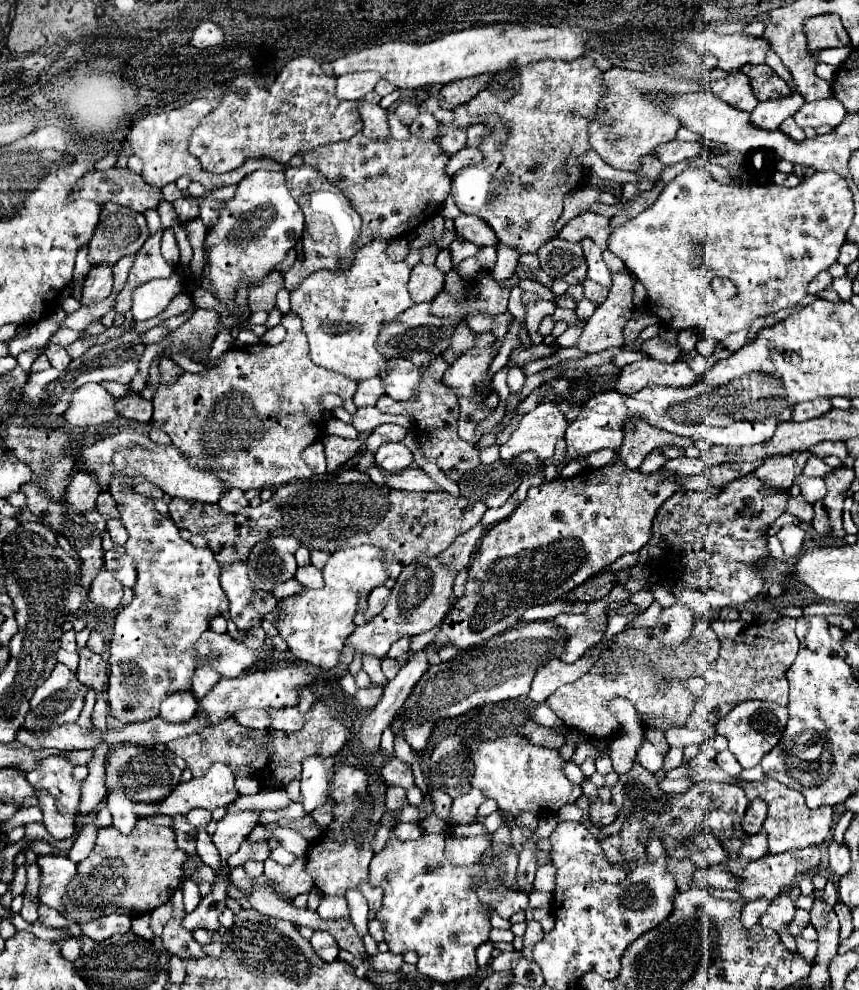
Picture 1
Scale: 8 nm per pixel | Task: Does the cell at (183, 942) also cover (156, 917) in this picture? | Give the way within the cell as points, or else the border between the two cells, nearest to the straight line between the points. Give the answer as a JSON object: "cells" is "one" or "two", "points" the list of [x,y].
{"cells":"two","points":[[160,937],[160,935],[163,933],[163,930],[167,927],[167,924],[173,919],[174,916],[174,906],[171,901]]}

